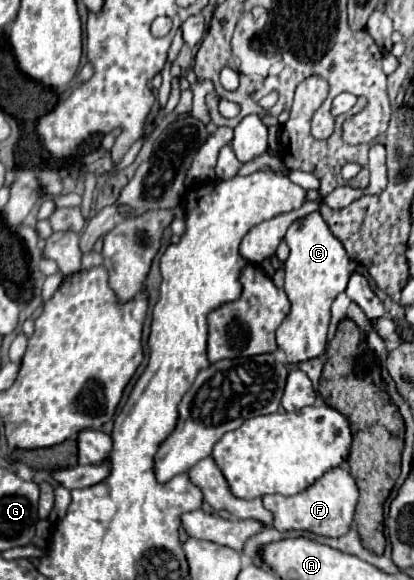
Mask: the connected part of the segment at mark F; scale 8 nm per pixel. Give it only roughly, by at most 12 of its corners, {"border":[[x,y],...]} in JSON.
{"border":[[348,468],[308,490],[268,494],[278,532],[348,534],[358,486]]}

